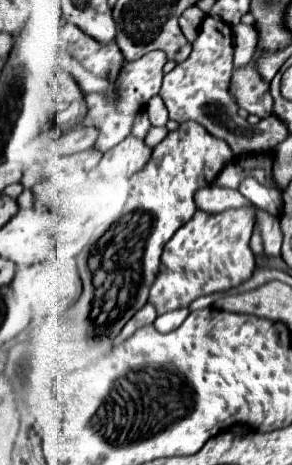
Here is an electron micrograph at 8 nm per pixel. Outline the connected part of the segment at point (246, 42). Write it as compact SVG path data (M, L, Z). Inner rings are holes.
M239 24L239 26L233 26L233 34L235 34L235 66L243 66L253 58L257 32L253 26Z

